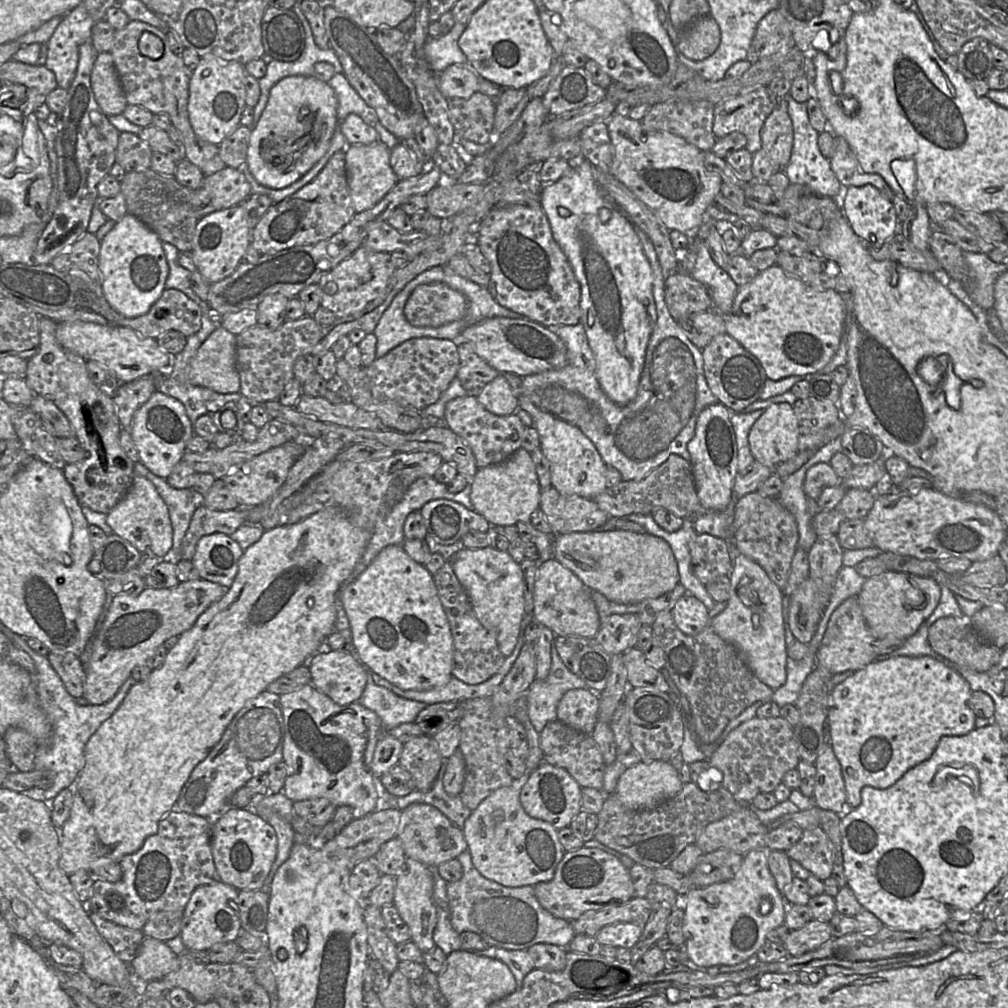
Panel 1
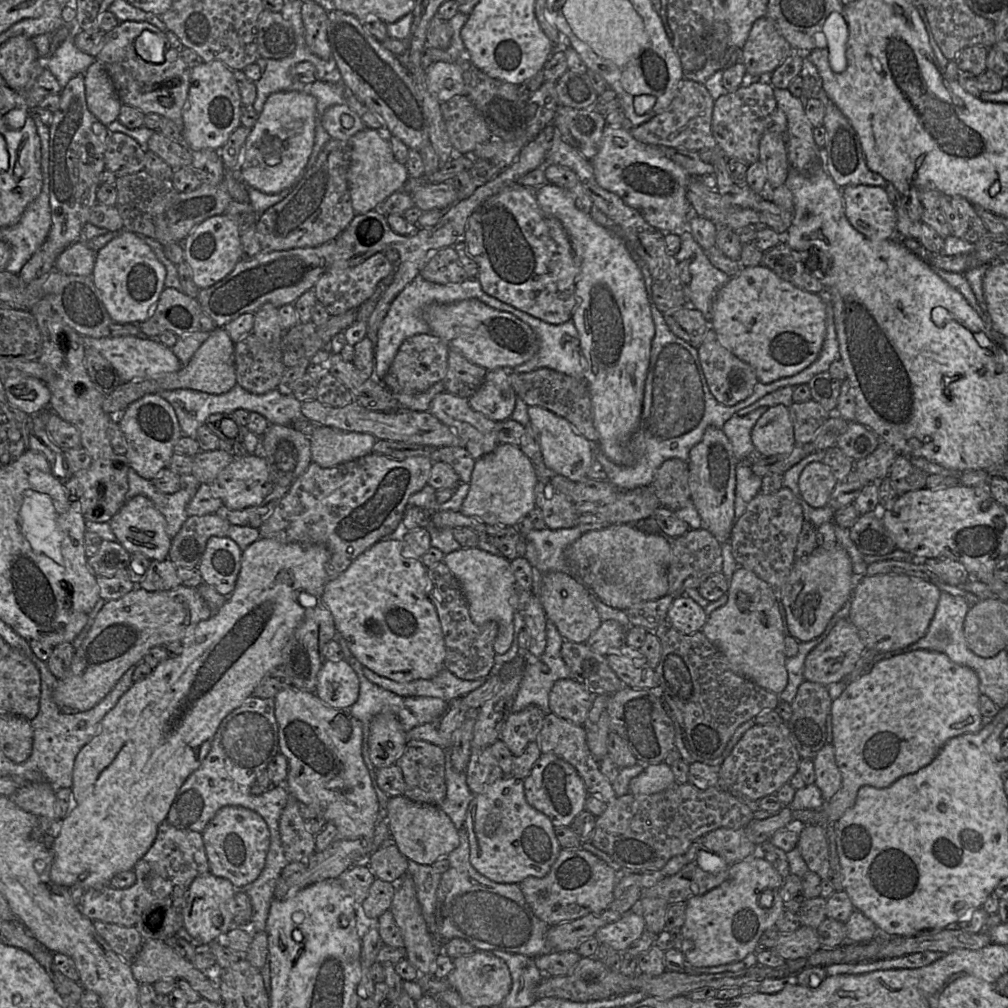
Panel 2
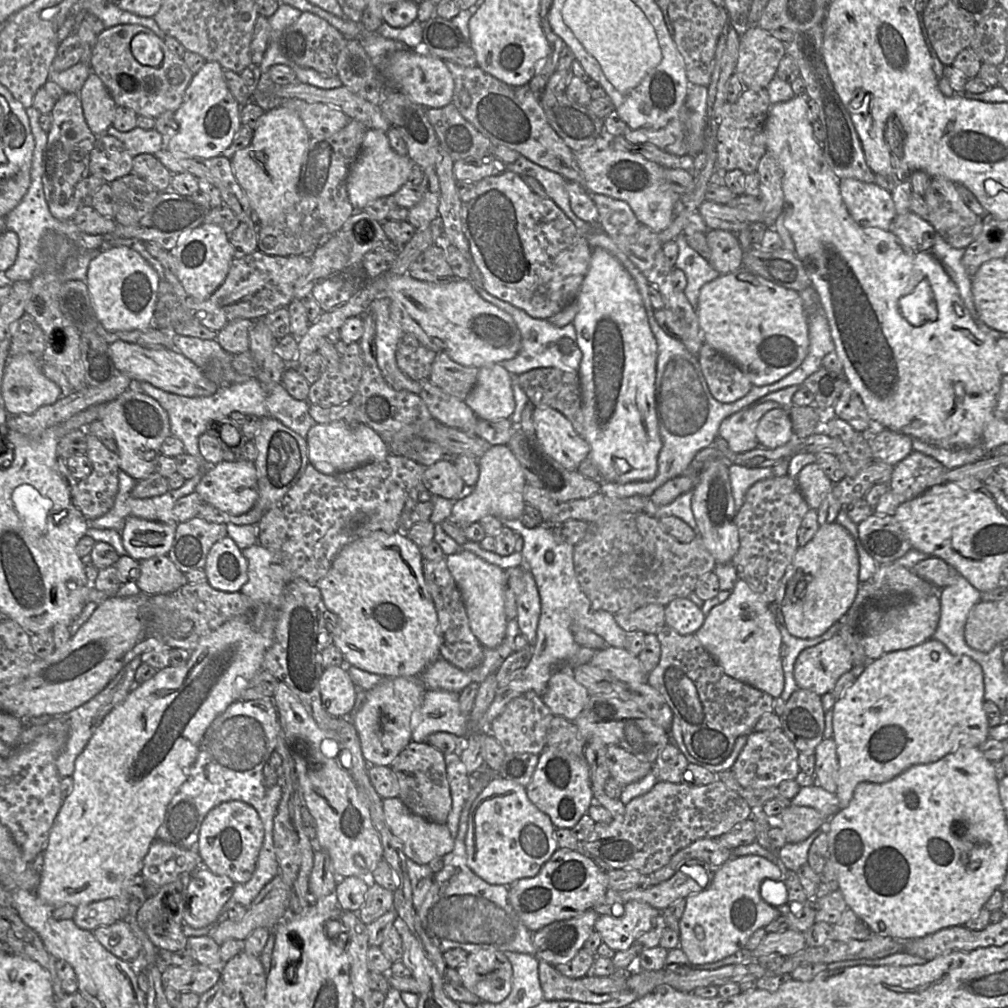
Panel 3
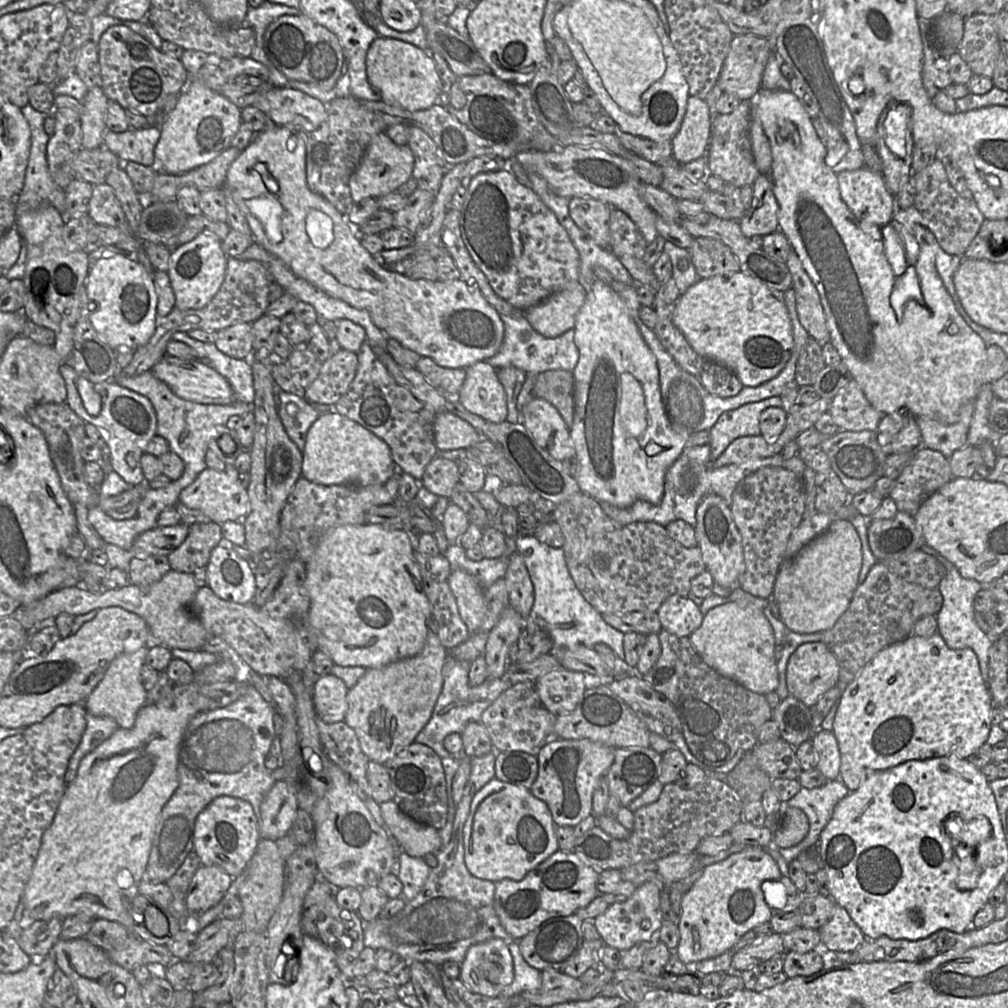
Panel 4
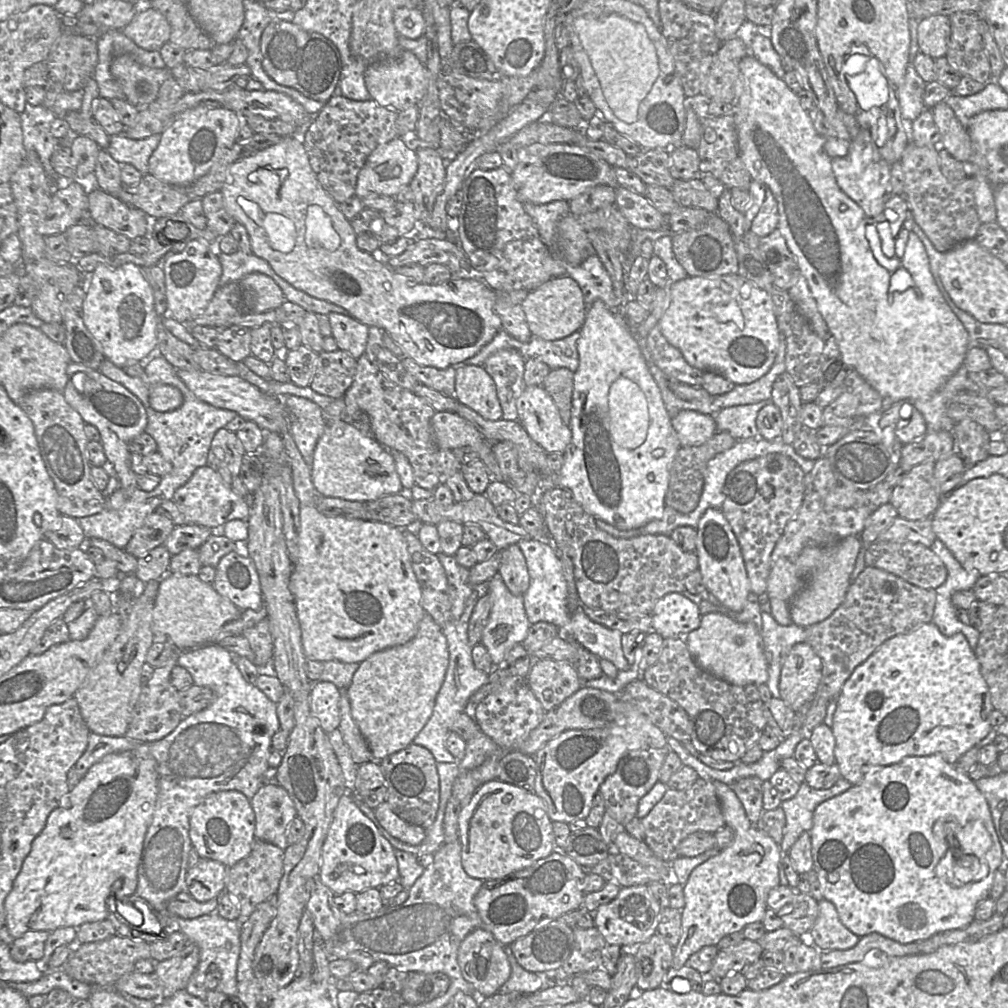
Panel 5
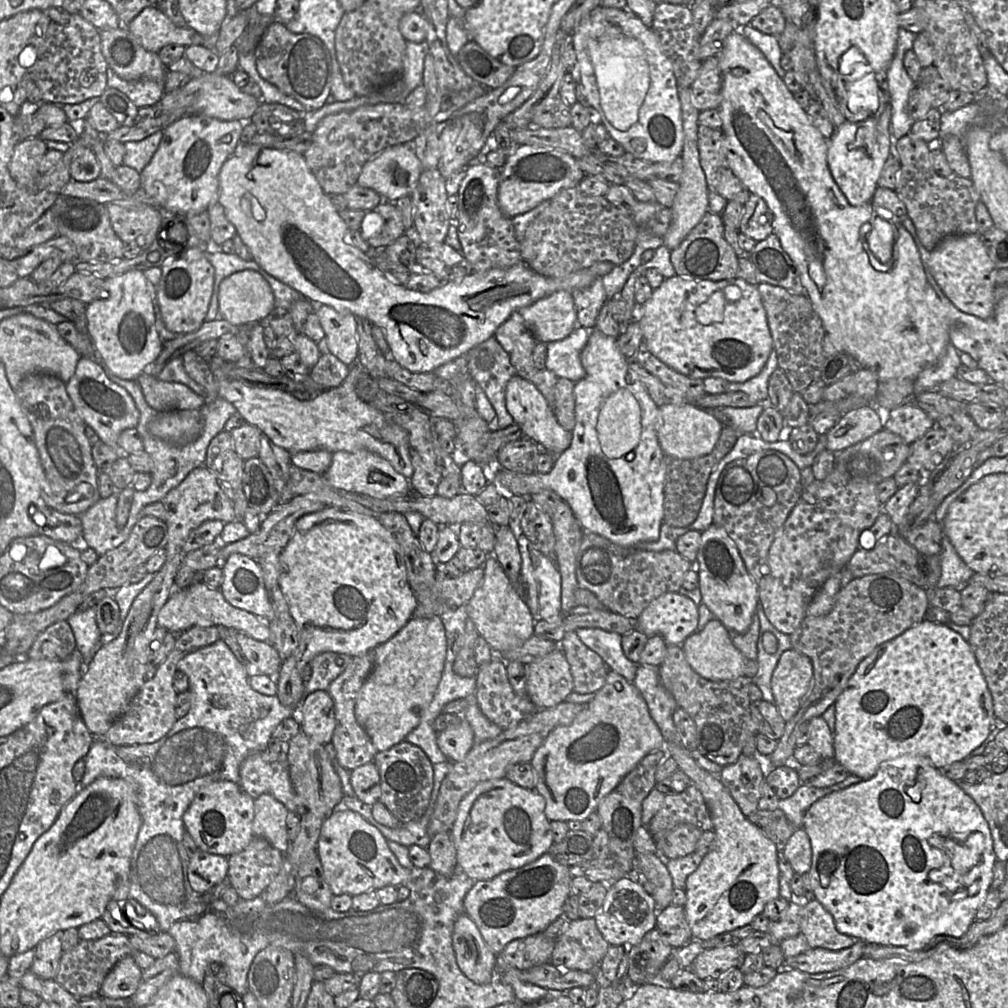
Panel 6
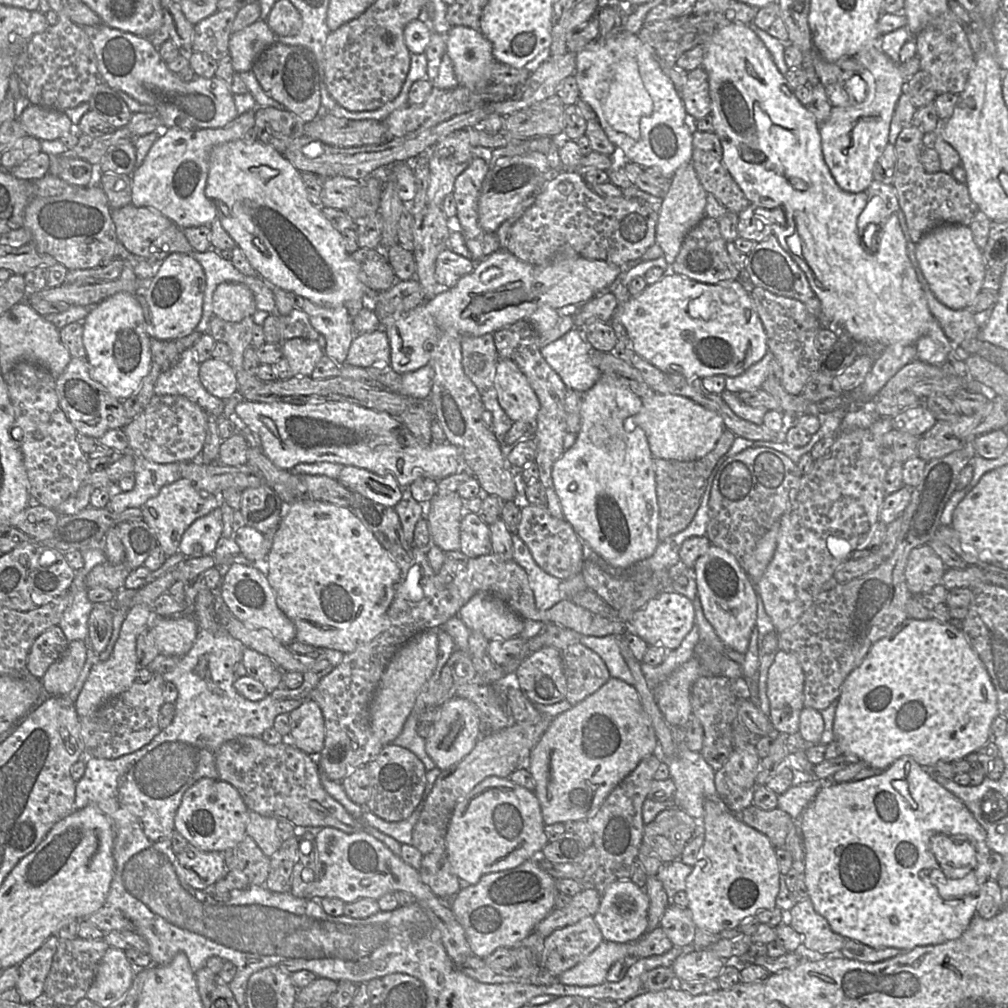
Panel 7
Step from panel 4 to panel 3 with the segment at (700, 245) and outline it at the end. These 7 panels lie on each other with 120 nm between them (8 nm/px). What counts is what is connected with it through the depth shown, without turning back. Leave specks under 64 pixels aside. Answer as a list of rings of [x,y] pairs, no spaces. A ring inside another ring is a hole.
[[[708,230],[705,233],[711,250],[709,264],[721,275],[733,272],[742,267],[743,251],[737,234],[725,230]]]

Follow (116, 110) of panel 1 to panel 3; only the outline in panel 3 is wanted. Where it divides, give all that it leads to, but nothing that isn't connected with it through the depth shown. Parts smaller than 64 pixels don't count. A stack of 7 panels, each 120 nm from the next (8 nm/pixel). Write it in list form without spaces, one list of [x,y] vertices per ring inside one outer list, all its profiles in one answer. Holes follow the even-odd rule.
[[[91,72],[86,79],[79,97],[85,121],[91,132],[96,137],[105,134],[112,126],[117,105],[94,72]]]

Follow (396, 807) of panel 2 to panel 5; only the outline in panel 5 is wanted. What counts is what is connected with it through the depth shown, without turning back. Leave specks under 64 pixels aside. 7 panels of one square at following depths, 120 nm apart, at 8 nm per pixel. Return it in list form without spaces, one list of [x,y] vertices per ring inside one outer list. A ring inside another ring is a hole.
[[[383,802],[374,809],[374,815],[381,826],[397,840],[416,846],[422,843],[426,830],[420,826],[407,823],[398,817],[387,802]]]

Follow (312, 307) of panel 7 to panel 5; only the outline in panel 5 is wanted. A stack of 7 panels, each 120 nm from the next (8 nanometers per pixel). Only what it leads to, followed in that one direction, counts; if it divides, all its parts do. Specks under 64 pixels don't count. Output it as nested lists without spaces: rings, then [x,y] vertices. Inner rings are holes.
[[[331,312],[327,316],[338,349],[349,353],[355,359],[364,354],[369,327],[349,314]]]

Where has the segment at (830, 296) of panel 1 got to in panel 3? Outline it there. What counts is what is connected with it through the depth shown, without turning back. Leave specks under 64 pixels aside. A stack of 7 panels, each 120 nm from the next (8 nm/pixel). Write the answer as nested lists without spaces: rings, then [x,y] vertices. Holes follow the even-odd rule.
[[[745,267],[703,285],[696,314],[704,343],[732,360],[755,386],[779,381],[807,356],[808,319],[799,293]]]

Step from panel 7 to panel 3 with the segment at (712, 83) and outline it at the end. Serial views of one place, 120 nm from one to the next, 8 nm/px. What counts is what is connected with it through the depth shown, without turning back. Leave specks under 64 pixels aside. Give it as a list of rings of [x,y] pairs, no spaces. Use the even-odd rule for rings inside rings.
[[[806,93],[796,95],[789,101],[772,104],[765,124],[766,147],[771,152],[783,170],[783,193],[784,193],[784,225],[788,229],[795,245],[795,253],[799,260],[805,258],[813,259],[813,268],[806,269],[806,273],[812,282],[813,288],[819,296],[820,303],[824,309],[832,341],[835,345],[835,352],[843,364],[843,373],[846,376],[848,385],[860,396],[866,411],[872,421],[880,423],[884,428],[905,434],[911,438],[917,438],[927,444],[944,449],[966,449],[981,443],[983,431],[996,407],[998,394],[1001,387],[1002,374],[998,363],[1000,360],[1000,349],[994,338],[984,333],[975,324],[969,310],[961,299],[959,290],[955,283],[946,273],[940,261],[931,251],[914,252],[911,249],[905,249],[898,241],[896,236],[888,231],[874,227],[861,227],[850,216],[846,209],[840,193],[840,179],[835,175],[827,163],[823,149],[813,134],[812,123],[807,116],[807,98]],[[926,278],[937,310],[937,318],[928,320],[921,326],[913,326],[901,314],[898,301],[902,296],[910,294],[915,285]]]

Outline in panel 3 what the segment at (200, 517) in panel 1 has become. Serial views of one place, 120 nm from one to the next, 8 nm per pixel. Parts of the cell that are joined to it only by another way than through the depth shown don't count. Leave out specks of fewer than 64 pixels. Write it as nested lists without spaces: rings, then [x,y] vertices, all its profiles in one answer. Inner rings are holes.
[[[196,516],[177,524],[167,556],[184,574],[203,569],[211,547],[226,536],[226,524],[208,522]]]

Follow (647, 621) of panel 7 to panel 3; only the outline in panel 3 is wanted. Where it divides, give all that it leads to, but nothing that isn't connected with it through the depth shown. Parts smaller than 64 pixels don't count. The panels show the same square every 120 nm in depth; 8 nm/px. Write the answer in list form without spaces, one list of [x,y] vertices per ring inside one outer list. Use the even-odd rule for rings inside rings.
[[[676,598],[665,606],[665,623],[681,635],[694,634],[705,620],[701,608],[689,598]]]

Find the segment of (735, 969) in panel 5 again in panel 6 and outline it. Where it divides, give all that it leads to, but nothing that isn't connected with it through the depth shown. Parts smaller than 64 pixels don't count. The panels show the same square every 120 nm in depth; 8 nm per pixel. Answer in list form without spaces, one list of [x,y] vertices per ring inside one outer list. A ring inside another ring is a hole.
[[[736,942],[724,947],[703,949],[688,969],[701,980],[719,979],[730,969],[739,968],[744,955]]]

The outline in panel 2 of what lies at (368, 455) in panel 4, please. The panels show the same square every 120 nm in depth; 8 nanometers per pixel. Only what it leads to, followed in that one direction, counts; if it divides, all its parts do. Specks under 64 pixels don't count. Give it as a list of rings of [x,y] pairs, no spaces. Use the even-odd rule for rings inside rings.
[[[316,425],[310,435],[312,461],[331,468],[372,453],[377,439],[368,433],[348,432]]]

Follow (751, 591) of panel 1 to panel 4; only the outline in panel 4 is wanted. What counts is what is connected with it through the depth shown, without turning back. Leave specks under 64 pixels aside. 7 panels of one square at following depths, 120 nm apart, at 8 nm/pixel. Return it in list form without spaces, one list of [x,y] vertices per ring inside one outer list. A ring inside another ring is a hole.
[[[728,602],[710,609],[704,615],[701,626],[689,638],[704,663],[720,675],[762,695],[774,692],[778,687],[779,674],[775,657],[774,631],[763,610],[753,604]]]

